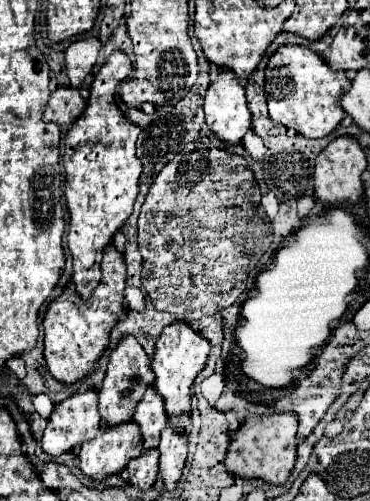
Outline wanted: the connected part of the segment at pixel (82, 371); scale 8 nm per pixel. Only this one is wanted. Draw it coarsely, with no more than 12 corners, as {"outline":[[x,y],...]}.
{"outline":[[103,251],[87,301],[65,289],[43,317],[49,373],[93,369],[123,315],[125,261]]}

